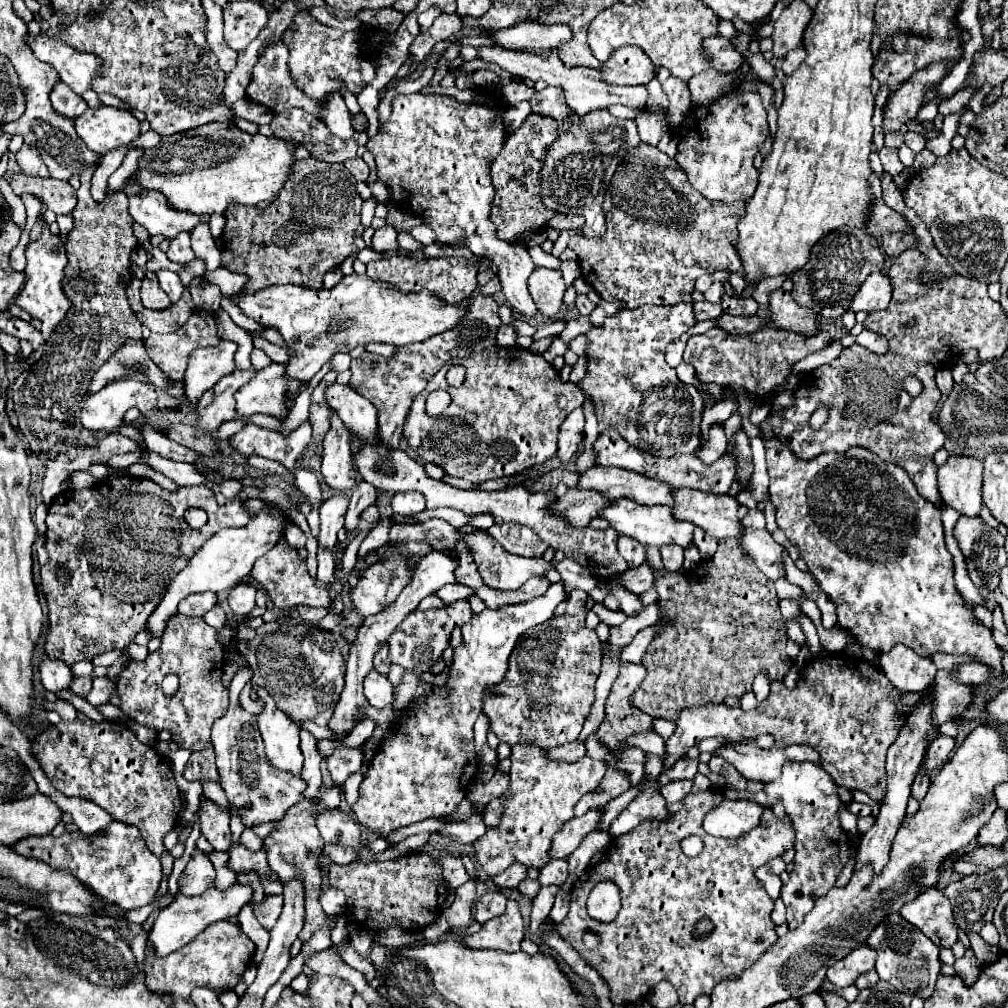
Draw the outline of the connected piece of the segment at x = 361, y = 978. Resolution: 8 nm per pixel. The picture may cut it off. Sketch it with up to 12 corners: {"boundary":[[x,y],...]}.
{"boundary":[[329,949],[311,955],[307,965],[319,975],[349,981],[359,995],[369,987],[365,975]]}

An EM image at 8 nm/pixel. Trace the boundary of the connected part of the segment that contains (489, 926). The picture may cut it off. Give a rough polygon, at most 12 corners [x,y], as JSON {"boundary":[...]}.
{"boundary":[[519,903],[465,937],[473,949],[519,951],[525,937]]}

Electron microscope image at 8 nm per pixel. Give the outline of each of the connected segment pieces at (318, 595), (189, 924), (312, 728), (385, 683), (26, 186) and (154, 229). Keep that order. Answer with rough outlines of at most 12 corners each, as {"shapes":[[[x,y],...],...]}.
{"shapes":[[[285,539],[250,575],[281,609],[329,607]],[[249,885],[175,895],[161,909],[147,943],[165,957],[207,925],[237,915]],[[312,721],[300,722],[299,728],[309,729],[318,741],[346,738],[337,736],[328,726]],[[379,671],[365,681],[365,697],[373,707],[389,707],[395,687]],[[11,175],[17,195],[31,193],[57,215],[77,205],[67,181]],[[129,179],[129,213],[149,235],[173,239],[209,215],[173,211],[165,195],[137,191]]]}

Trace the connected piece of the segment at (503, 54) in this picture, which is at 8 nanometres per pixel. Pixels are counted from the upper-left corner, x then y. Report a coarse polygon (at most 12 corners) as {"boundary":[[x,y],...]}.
{"boundary":[[479,47],[479,59],[561,87],[577,115],[645,107],[645,85],[609,85],[591,67],[565,67],[555,51]]}

